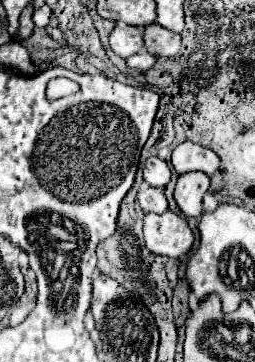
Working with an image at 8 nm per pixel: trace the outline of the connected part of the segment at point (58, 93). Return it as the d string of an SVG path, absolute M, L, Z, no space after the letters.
M56 78L48 84L48 94L46 98L48 100L58 100L58 98L64 98L64 96L70 96L70 94L76 94L78 92L78 84L68 80L68 78Z

